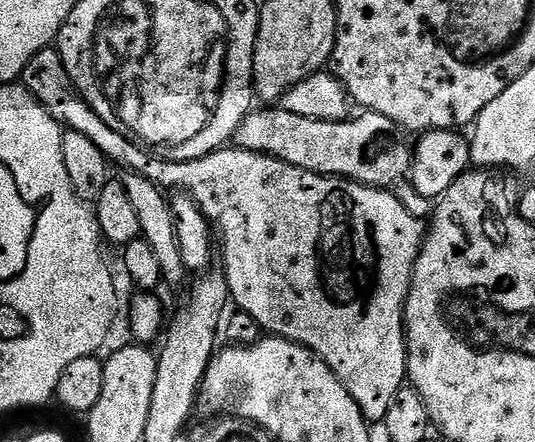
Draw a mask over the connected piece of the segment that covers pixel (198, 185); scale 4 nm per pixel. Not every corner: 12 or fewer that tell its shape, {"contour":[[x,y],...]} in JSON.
{"contour":[[55,46],[22,86],[121,172],[191,195],[228,294],[369,424],[406,386],[425,220],[383,187],[110,129]]}

